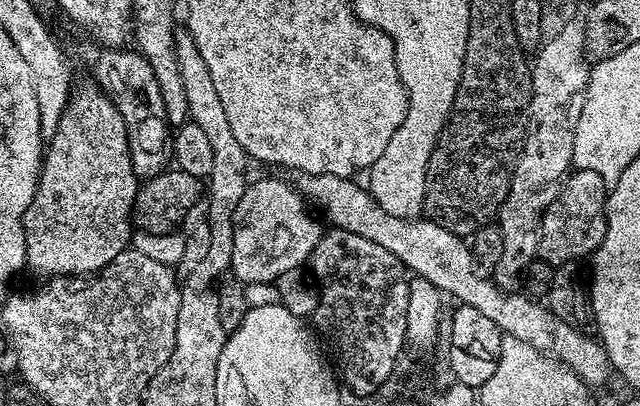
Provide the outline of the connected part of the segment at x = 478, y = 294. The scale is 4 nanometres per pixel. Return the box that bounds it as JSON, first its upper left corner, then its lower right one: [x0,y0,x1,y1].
[292,172,613,388]

